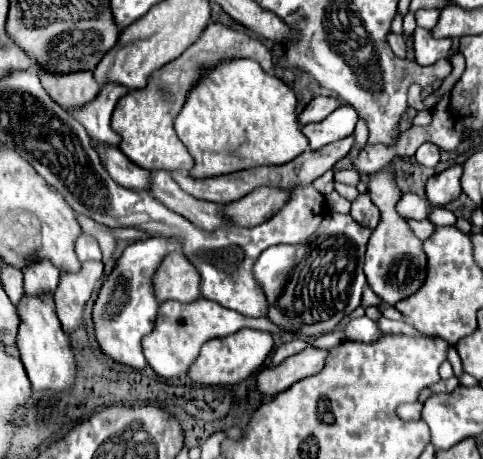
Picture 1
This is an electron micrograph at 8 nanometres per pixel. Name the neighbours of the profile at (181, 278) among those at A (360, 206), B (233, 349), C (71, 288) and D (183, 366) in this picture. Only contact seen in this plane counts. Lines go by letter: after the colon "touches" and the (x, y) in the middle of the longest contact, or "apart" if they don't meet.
A: apart
B: apart
C: apart
D: touches (180, 301)

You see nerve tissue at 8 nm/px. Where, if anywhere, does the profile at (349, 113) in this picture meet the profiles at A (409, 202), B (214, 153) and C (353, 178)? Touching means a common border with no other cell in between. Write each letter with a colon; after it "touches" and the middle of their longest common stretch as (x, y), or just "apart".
A: apart
B: touches (305, 136)
C: apart

